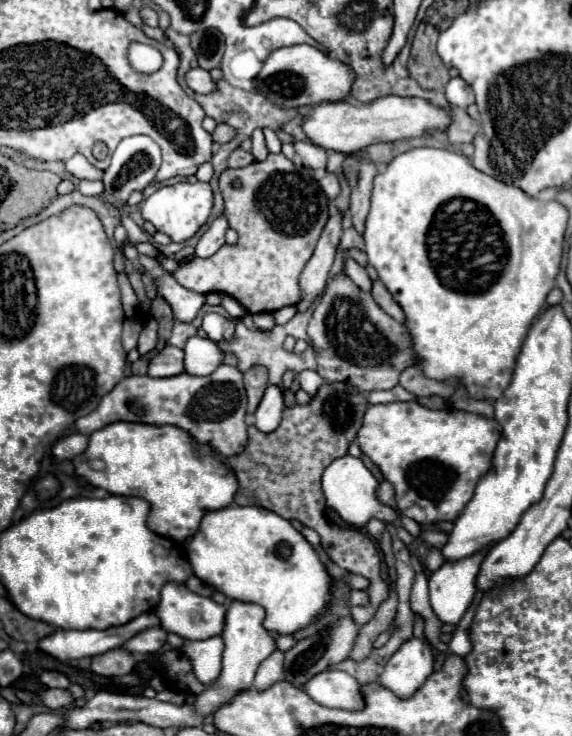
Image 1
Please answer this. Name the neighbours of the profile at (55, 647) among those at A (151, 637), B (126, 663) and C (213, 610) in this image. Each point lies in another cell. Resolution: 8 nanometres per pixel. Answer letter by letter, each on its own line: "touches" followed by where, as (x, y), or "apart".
A: touches (138, 633)
B: touches (106, 651)
C: touches (158, 617)

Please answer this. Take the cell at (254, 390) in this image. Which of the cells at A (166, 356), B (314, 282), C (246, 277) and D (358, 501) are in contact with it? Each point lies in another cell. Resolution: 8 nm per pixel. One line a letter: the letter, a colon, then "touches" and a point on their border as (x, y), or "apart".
A: apart
B: apart
C: apart
D: apart

